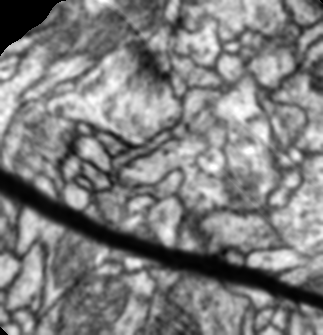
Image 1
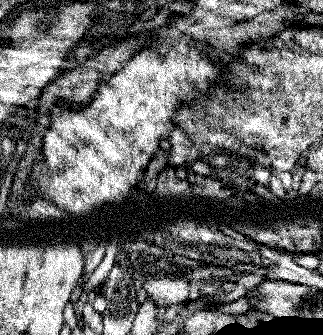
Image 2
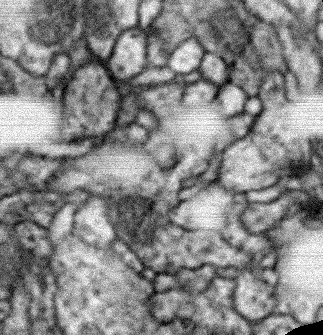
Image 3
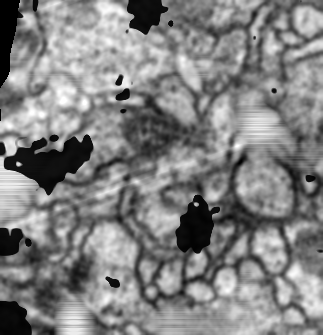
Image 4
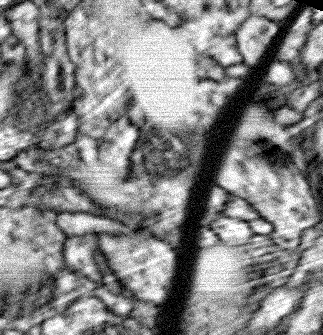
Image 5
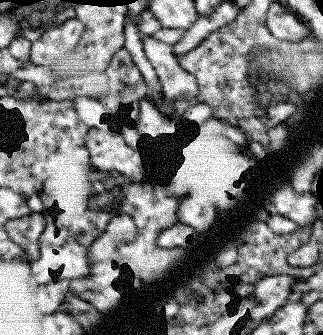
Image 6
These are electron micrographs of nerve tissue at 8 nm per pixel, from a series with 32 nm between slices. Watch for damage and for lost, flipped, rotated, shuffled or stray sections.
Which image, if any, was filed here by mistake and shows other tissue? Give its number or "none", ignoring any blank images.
2

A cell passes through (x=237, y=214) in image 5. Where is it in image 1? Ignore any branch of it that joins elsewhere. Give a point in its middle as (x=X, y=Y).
(x=114, y=147)

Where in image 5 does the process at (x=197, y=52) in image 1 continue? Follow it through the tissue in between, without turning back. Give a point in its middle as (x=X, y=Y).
(x=276, y=73)

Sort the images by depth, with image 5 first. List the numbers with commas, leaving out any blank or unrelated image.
5, 3, 4, 6, 1

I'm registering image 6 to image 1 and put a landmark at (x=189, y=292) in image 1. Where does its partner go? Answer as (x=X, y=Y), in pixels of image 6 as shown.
(x=240, y=101)

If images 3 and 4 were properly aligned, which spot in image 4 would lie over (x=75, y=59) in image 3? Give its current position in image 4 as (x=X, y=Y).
(x=303, y=199)

